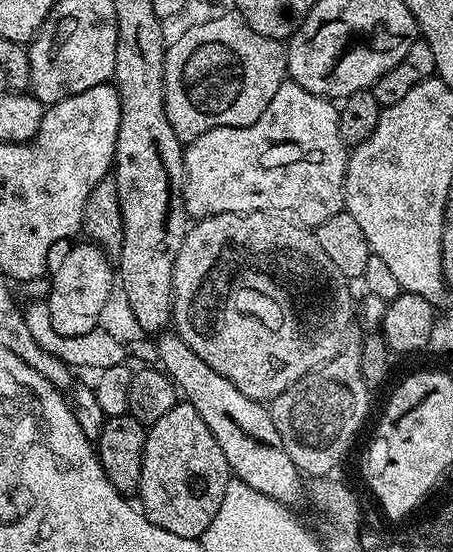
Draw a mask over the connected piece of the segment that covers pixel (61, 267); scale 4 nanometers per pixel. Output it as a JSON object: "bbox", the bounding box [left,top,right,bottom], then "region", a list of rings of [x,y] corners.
{"bbox":[47,242,115,336],"region":[[[90,242],[73,247],[52,271],[51,290],[47,295],[51,324],[63,336],[86,334],[98,329],[101,313],[105,310],[115,288],[115,272],[108,255]]]}

